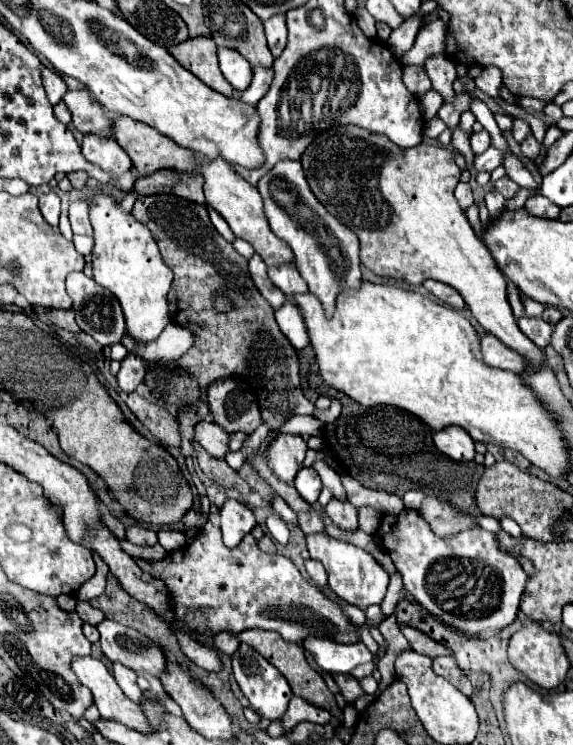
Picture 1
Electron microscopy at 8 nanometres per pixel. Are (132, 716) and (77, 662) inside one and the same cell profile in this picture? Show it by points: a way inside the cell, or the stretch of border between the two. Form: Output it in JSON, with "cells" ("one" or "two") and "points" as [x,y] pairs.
{"cells":"one","points":[[104,692]]}

